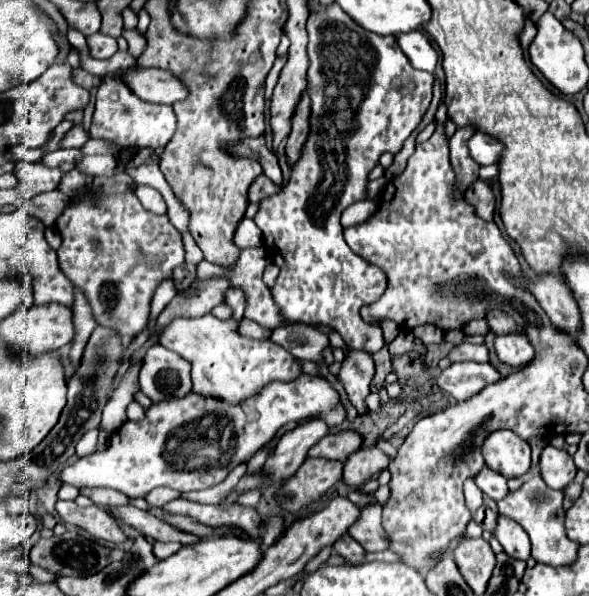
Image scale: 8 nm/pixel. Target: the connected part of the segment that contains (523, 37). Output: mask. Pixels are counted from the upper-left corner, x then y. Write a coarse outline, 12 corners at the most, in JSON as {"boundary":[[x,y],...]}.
{"boundary":[[527,18],[519,32],[519,44],[527,52],[535,38],[535,22]]}

